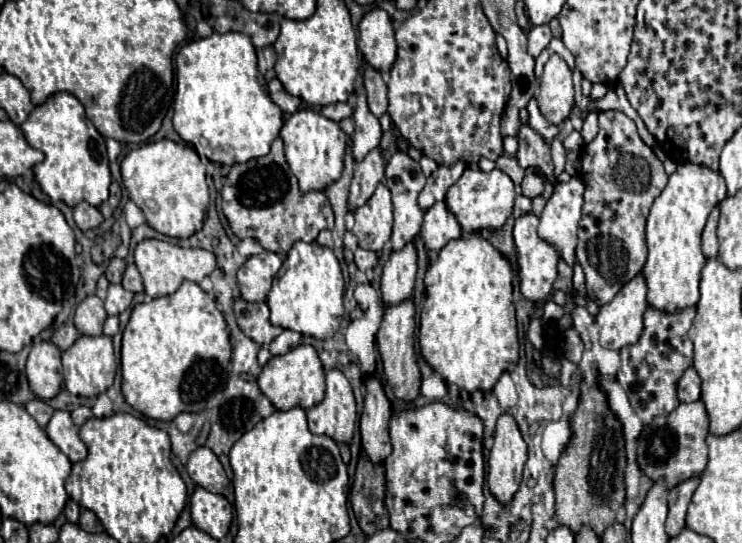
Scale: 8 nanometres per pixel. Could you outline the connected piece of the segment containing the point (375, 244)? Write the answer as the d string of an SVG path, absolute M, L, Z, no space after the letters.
M379 183L373 197L355 211L353 235L359 239L359 247L379 251L391 237L393 225L393 201L389 189Z

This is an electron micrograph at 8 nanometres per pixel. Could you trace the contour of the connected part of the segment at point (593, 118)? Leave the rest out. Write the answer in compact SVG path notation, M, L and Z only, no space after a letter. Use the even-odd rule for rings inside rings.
M589 113L585 117L585 123L583 123L583 129L581 129L581 135L585 139L585 143L589 143L595 135L597 135L597 113Z

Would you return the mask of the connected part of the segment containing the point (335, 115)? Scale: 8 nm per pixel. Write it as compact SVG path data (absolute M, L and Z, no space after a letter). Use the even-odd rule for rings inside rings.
M333 103L333 105L325 105L321 109L321 115L329 117L335 123L339 123L343 117L351 117L351 113L353 113L353 109L347 103Z

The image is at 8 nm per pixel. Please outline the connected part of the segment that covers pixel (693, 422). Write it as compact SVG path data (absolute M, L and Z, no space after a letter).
M703 401L681 403L673 413L665 417L655 417L649 425L643 427L637 439L637 463L643 475L653 483L663 481L667 489L673 489L681 481L697 477L707 467L707 431L709 419Z

